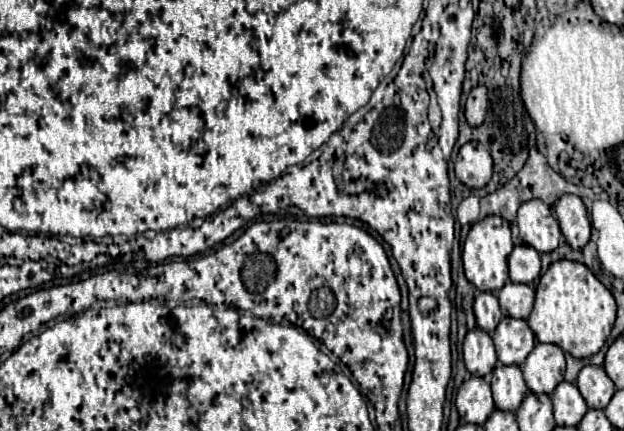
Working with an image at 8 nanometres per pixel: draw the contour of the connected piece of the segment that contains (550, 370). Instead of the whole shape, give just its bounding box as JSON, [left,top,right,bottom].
[521,341,565,393]

